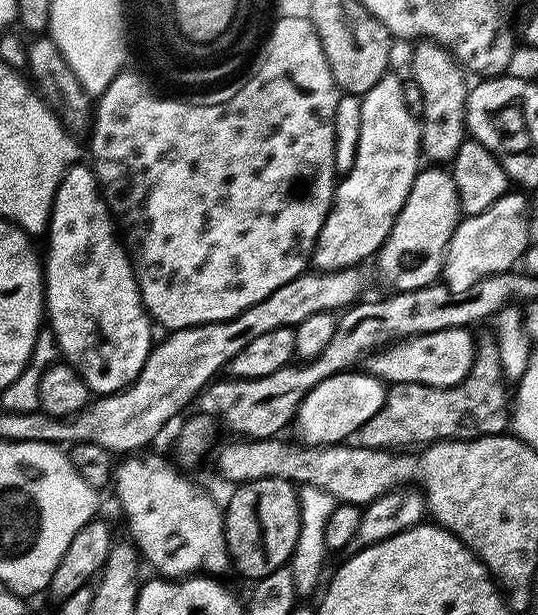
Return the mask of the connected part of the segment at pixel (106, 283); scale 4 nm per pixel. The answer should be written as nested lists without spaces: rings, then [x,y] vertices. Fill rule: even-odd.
[[[74,164],[65,171],[57,195],[53,197],[53,211],[49,213],[49,224],[47,227],[47,239],[49,238],[49,255],[43,258],[43,306],[47,311],[47,322],[53,325],[53,334],[57,337],[57,346],[65,353],[64,361],[72,365],[77,375],[88,384],[90,391],[94,395],[104,396],[107,394],[116,394],[118,390],[124,390],[130,386],[139,376],[143,364],[147,360],[149,351],[155,345],[153,338],[154,327],[151,325],[151,319],[144,306],[141,305],[141,289],[137,286],[137,278],[133,275],[133,263],[130,262],[126,247],[119,237],[118,227],[115,225],[115,219],[99,189],[97,175],[88,165]]]

